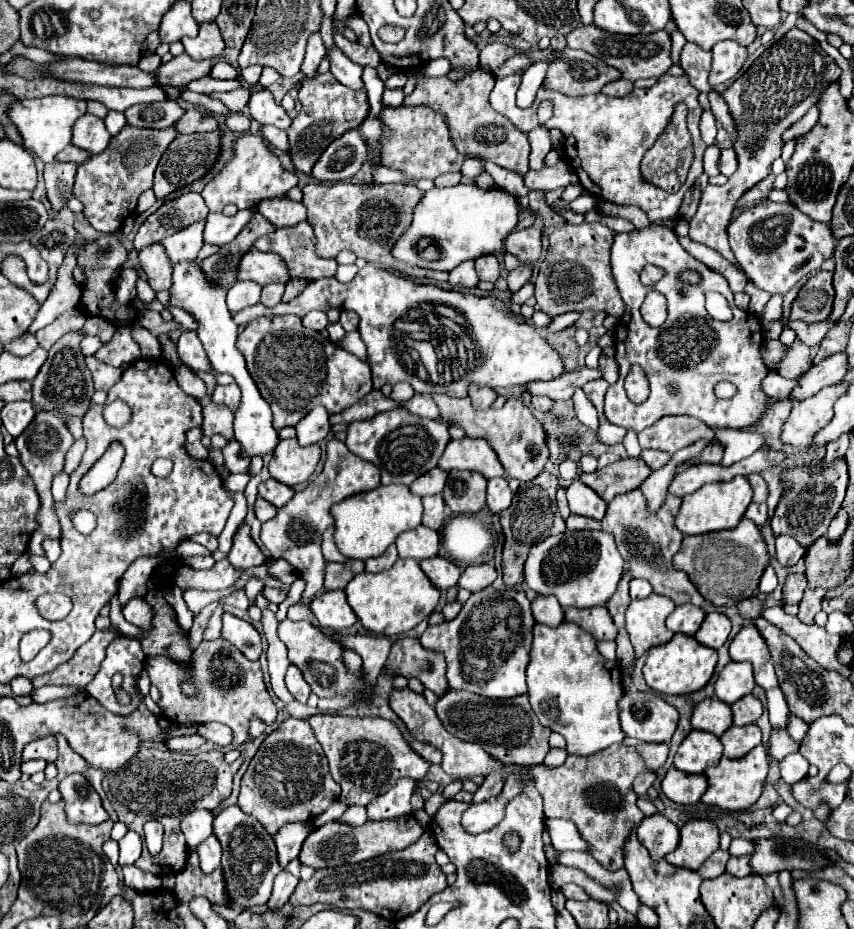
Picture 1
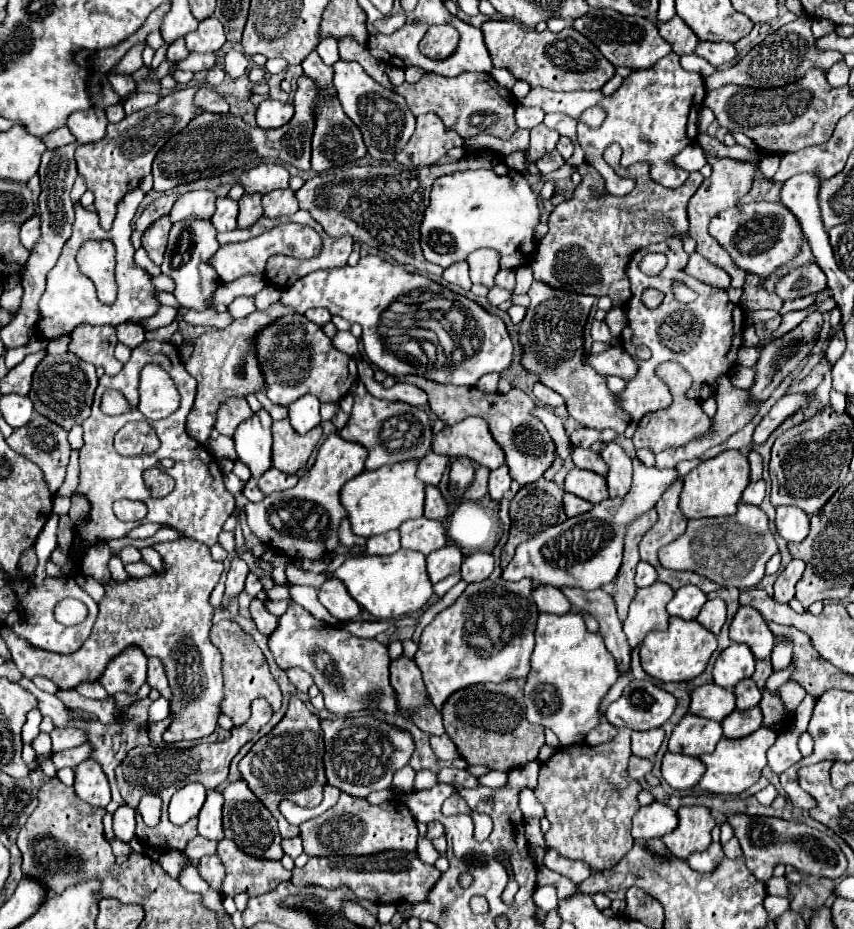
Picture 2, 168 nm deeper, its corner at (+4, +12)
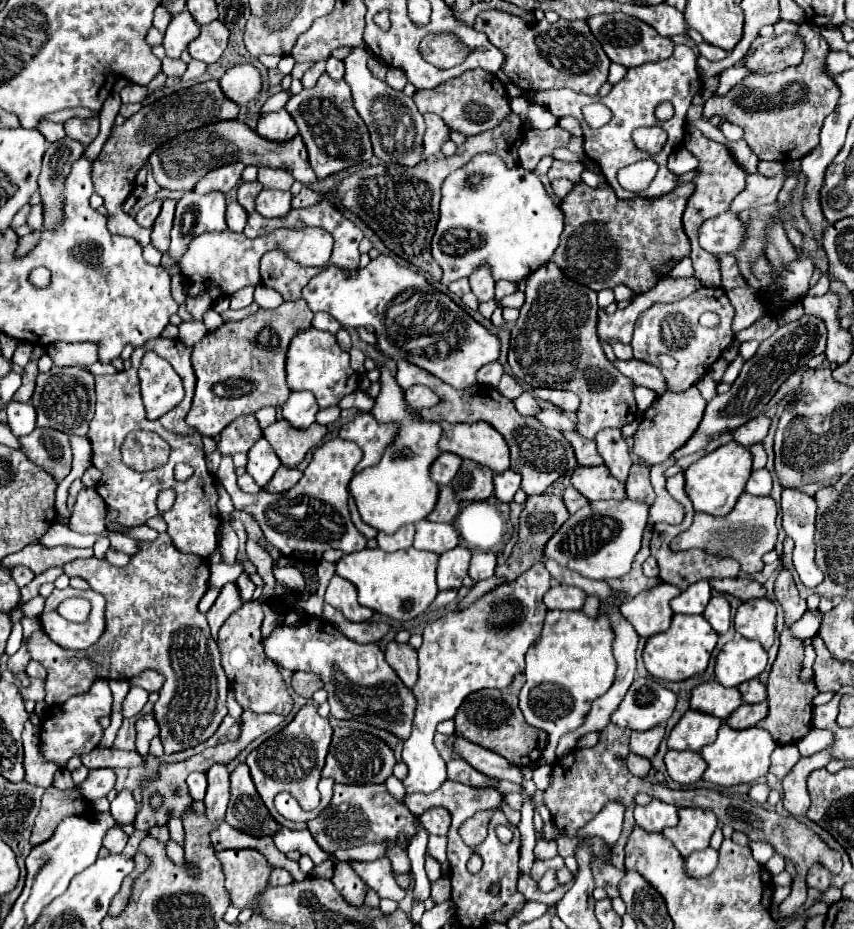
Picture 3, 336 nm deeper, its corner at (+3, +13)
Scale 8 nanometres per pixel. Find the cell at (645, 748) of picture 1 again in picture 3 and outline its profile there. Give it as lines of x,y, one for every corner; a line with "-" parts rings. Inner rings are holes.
654,726
648,732
632,732
630,736
630,750
638,756
652,758
664,738
664,726

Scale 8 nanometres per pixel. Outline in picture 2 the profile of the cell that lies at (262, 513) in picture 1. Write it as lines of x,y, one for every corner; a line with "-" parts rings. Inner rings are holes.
251,477
247,483
245,483
245,489
243,489
243,493
245,493
245,497
249,499
249,501
261,501
265,495
259,491
259,487
257,487
257,481

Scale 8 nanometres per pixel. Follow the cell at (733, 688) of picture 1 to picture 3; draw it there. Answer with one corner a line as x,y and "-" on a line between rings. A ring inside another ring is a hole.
736,638
728,642
716,658
716,680
722,686
736,688
738,684
756,678
766,668
768,654
762,650
760,642

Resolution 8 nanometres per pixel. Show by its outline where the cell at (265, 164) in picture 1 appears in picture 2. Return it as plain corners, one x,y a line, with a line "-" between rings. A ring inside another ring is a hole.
257,165
249,171
243,171
239,181
245,185
247,193
269,193
275,189
289,187
289,171
283,165

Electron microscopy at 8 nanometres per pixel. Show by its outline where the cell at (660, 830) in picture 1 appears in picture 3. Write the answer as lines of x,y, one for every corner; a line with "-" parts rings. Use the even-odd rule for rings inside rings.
652,800
648,806
634,808
636,826
646,832
662,832
664,828
672,828
678,824
678,808
660,800

